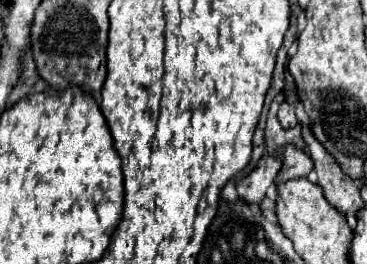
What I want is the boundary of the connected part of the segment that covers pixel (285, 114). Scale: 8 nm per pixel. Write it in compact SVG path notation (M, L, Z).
M284 101L284 103L280 105L280 109L278 109L278 119L280 119L280 125L282 125L284 129L292 129L292 127L298 125L296 113L294 113L294 109L292 109L286 101Z

